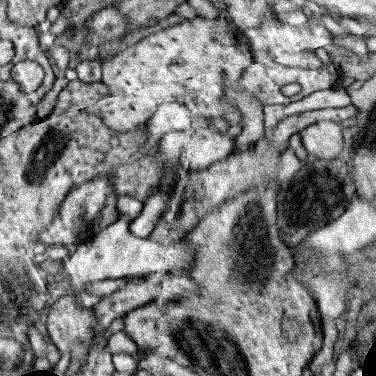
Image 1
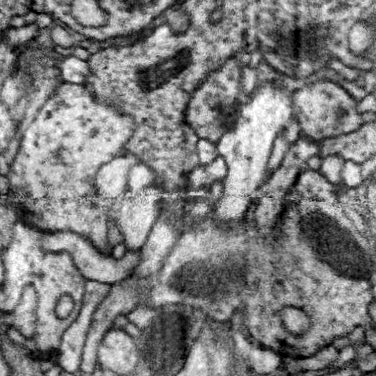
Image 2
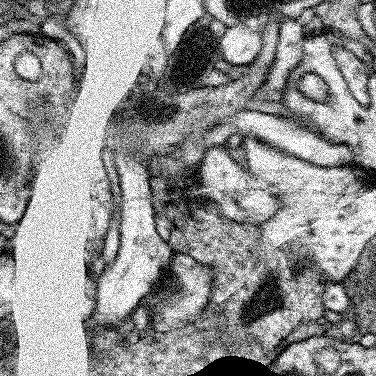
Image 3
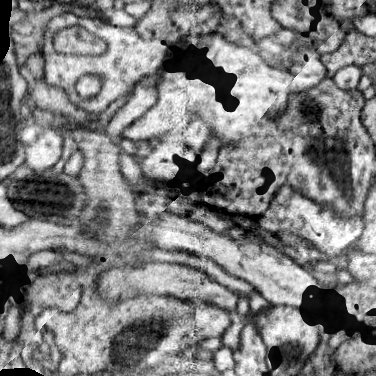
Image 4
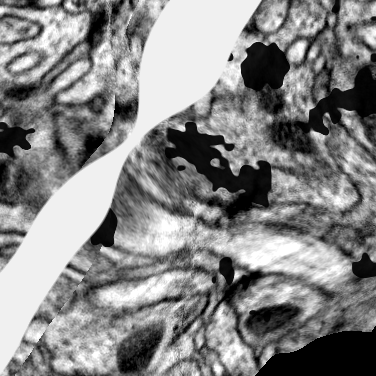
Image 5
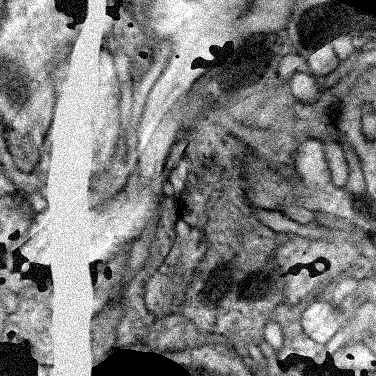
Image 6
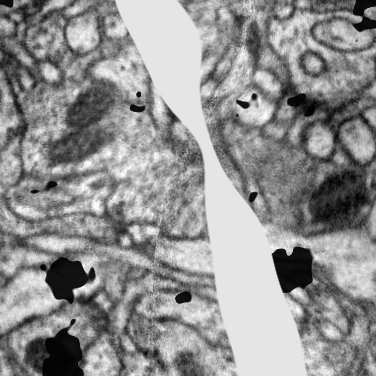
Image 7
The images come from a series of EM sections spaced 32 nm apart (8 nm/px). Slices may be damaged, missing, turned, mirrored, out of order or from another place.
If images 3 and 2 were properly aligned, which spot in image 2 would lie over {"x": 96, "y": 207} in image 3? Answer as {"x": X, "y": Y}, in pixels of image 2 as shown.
{"x": 279, "y": 193}

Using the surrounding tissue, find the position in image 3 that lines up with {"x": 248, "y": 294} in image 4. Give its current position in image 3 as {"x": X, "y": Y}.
{"x": 105, "y": 250}

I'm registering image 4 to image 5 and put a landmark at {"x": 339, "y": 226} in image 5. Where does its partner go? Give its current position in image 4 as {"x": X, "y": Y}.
{"x": 323, "y": 262}

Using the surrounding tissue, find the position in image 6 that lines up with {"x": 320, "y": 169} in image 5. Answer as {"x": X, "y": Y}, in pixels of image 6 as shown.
{"x": 180, "y": 295}

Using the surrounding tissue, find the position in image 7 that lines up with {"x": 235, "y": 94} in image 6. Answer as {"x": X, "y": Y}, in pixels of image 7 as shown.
{"x": 311, "y": 189}

